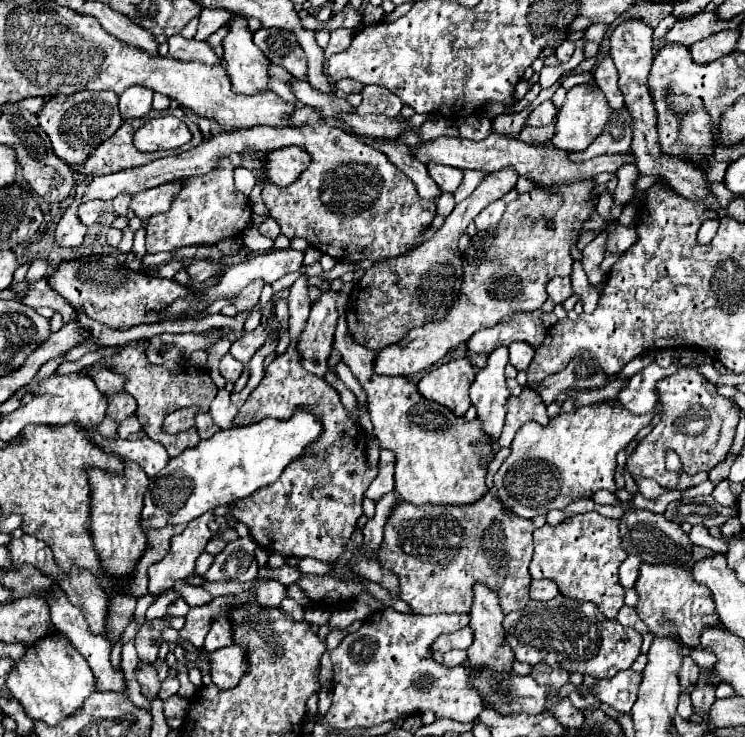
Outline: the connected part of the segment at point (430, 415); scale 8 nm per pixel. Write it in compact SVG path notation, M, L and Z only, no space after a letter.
M342 316L338 320L334 348L342 354L342 360L366 392L368 412L380 444L396 454L396 492L402 500L412 504L472 504L488 492L484 484L486 466L480 466L480 458L492 460L492 446L478 420L466 422L446 406L426 400L420 396L416 384L404 376L374 374L372 368L378 352L362 348L348 338Z

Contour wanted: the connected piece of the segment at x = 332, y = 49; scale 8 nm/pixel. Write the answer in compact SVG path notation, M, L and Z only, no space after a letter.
M338 28L338 30L332 30L330 32L330 42L328 46L324 48L324 54L326 56L332 56L332 54L338 54L342 50L346 50L352 42L352 30L348 28Z

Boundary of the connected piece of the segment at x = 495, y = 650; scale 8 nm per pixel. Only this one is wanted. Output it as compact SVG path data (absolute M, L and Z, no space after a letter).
M474 584L474 606L470 608L470 628L474 632L474 642L468 648L468 660L474 666L486 666L492 668L494 672L510 672L514 664L514 654L510 652L508 646L502 646L502 606L498 602L498 594L484 584Z

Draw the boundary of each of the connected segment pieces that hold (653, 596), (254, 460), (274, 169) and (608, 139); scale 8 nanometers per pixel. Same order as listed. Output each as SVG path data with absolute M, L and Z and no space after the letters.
M642 564L634 588L640 596L636 612L654 636L674 636L684 648L700 648L702 630L708 626L720 626L710 590L702 584L696 584L692 574L682 566Z
M296 410L290 420L264 418L250 426L224 428L210 440L200 440L198 446L186 448L180 456L170 458L170 462L150 478L140 514L142 530L186 524L216 506L232 504L272 484L280 478L286 464L300 458L304 448L318 440L320 432L322 424L314 420L310 412Z
M286 146L268 152L264 156L264 162L268 182L284 188L286 184L292 184L300 176L300 172L310 164L310 154L306 154L302 148Z
M622 108L614 110L614 116L610 116L602 136L598 136L584 152L570 152L570 158L582 162L602 154L618 154L626 152L630 144L632 144L632 120L628 110Z

